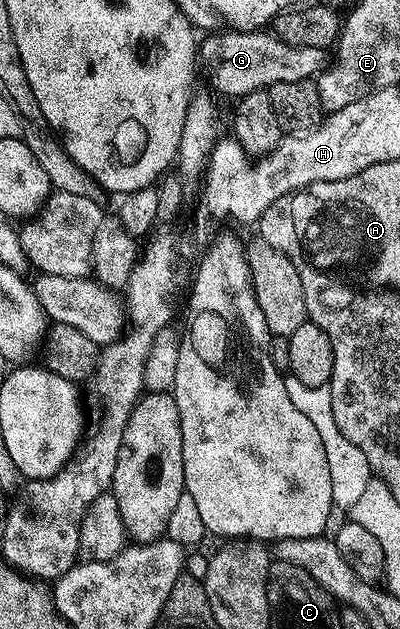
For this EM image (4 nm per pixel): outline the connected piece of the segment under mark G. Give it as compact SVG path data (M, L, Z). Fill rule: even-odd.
M214 31L200 41L200 65L210 72L210 81L226 97L237 99L254 89L276 83L296 83L317 78L327 68L327 50L284 43L270 31Z

